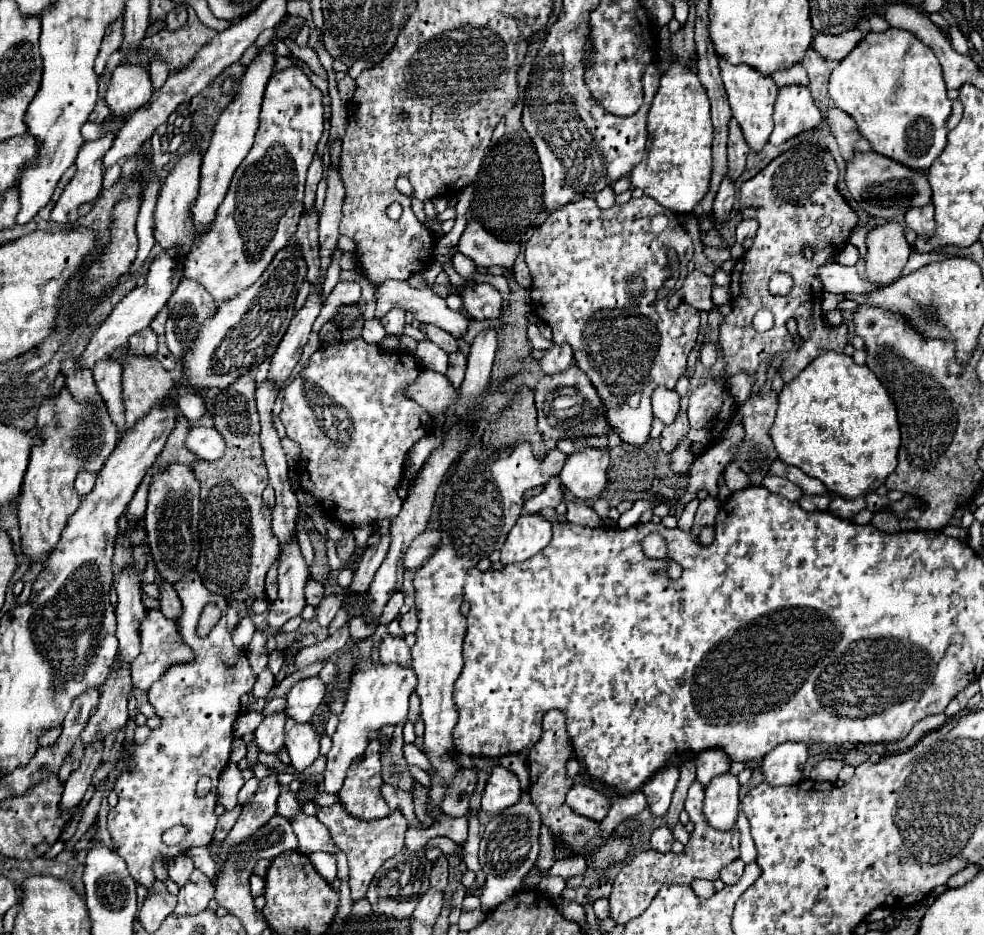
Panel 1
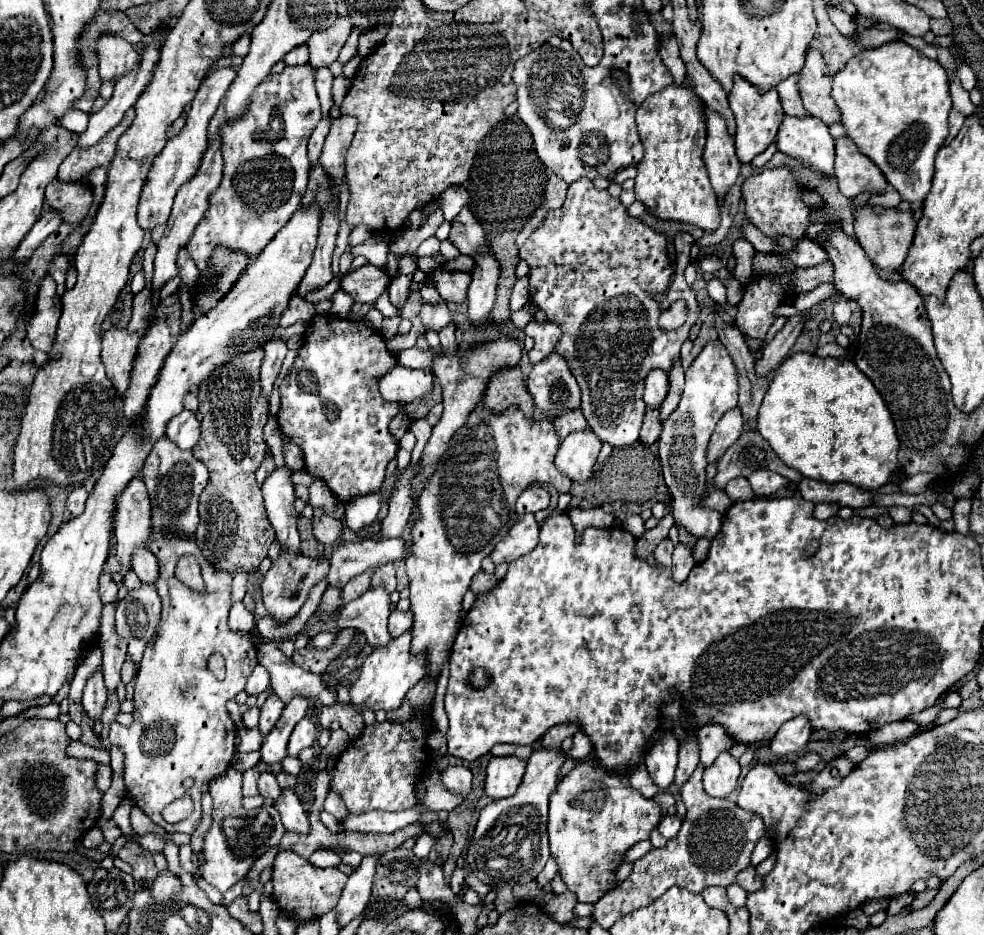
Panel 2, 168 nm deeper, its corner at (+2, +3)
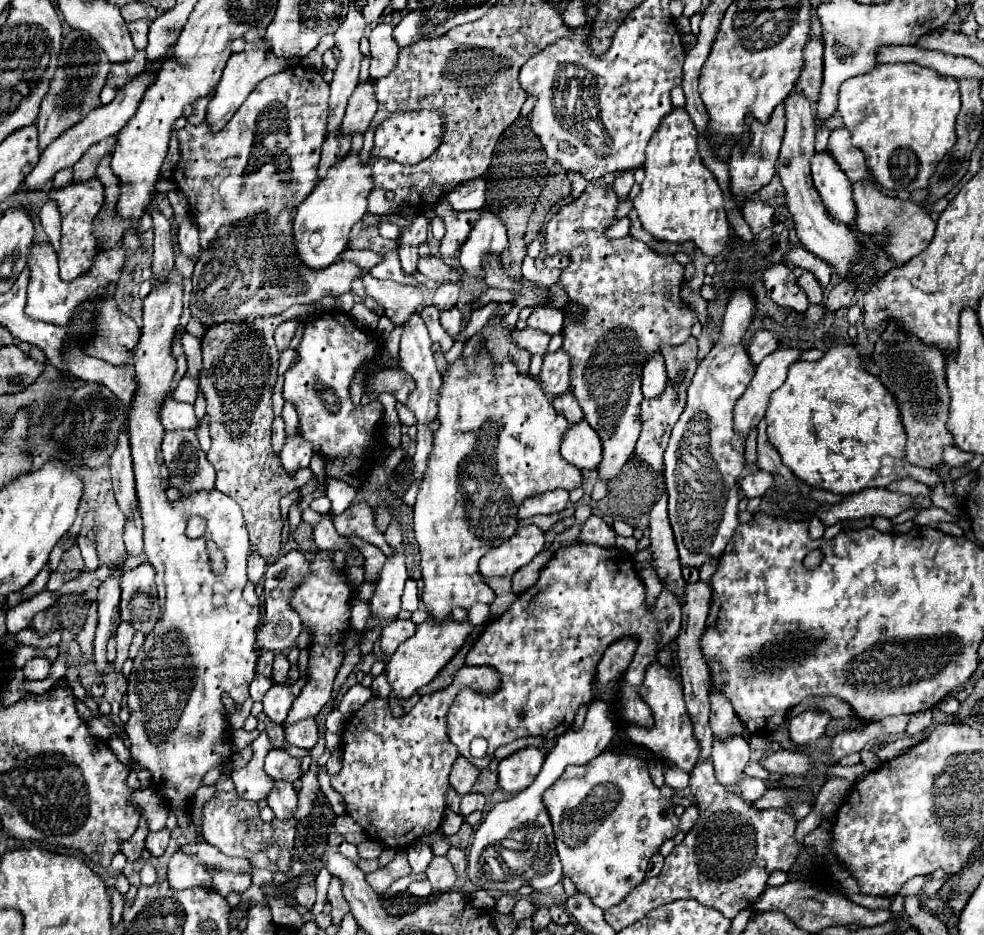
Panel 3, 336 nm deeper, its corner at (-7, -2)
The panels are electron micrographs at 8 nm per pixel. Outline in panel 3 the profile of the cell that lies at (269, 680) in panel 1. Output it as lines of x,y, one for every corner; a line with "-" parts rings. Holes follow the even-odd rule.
255,675
253,683
249,685
251,699
253,699
253,701
261,701
263,695
269,691
271,685
273,685
273,679
267,679
267,677
263,677
263,675

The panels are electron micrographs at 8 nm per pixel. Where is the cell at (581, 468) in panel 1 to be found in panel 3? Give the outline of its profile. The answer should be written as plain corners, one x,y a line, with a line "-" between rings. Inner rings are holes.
585,421
573,423
561,441
561,457
579,469
597,469
601,453
601,439

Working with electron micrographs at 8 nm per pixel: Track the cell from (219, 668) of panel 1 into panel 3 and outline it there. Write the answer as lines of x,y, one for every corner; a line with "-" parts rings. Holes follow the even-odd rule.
169,281
161,283
161,287
153,287
143,301
141,339
135,347
137,395
129,407
129,437
137,501
143,517
143,547
149,563
157,571
155,583
163,607
161,619
133,659
133,671
127,679
127,707
131,719
125,725
125,731
131,741
131,755
153,775
151,785
159,785
157,791
175,811
179,827
187,827
187,799
191,799
195,789
201,787
209,769
223,767
233,755
231,743
225,737
229,723
221,703
221,693
237,695
237,699
249,697
249,683
255,677
257,663
253,645
261,611
259,607
247,605
241,595
247,583
249,555
249,535
241,507
217,489
197,491
181,501
169,501
165,495
169,485
169,473
161,455
165,429
157,413
169,393
175,373
171,343
179,327
181,311
181,283
-
193,515
207,521
207,531
201,539
189,539
185,535
187,519
-
205,539
215,541
223,551
227,559
225,573
215,575
211,571

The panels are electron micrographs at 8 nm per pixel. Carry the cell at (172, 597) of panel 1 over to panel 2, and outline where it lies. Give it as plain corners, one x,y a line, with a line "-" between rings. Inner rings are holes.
142,548
142,550
134,552
132,568
144,584
156,584
156,580
158,580
158,562
156,562
154,554
148,548

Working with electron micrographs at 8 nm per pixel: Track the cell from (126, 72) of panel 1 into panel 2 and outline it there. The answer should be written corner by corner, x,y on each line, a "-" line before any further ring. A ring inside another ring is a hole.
112,36
100,38
98,44
98,66
104,82
118,82
118,78
140,66
140,52
134,44

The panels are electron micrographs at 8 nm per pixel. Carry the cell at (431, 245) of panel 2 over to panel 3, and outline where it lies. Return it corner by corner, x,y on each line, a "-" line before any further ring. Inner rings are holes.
441,199
441,203
435,203
435,205
425,205
421,209
421,213
427,219
433,219
433,215
443,219
443,223
447,227
447,233
445,233
445,237
441,241
441,249
439,249
443,257
451,257
455,251
461,249
461,245
465,243
469,231
477,223
477,217
481,215
481,211
467,211
467,213
453,211
449,207
447,199

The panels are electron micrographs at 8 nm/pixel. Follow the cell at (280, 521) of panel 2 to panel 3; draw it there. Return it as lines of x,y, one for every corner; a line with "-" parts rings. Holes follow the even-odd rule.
301,431
295,437
285,437
285,445
279,453
285,471
297,471
301,467
309,467
311,455
313,455
313,445
307,439
303,439

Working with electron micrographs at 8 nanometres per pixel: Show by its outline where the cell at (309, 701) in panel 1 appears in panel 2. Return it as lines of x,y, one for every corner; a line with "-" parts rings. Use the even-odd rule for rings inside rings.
268,642
258,648
258,662
270,672
272,690
284,704
288,704
296,696
302,696
306,700
318,700
324,706
336,700
336,692
332,692
324,684
320,674
312,674
296,666
278,650
276,642

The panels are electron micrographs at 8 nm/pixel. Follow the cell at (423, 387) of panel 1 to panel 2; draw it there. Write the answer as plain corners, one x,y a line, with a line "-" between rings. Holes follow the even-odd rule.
404,366
392,368
382,380
380,380
380,394
388,402
414,402
418,398
424,398
434,386
434,372
430,368
412,370

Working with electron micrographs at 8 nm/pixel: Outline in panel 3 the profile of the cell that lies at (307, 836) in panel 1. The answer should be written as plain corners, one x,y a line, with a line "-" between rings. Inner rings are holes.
275,781
273,789
267,793
267,805
273,809
277,819
293,819
293,811
297,807
297,793
291,783

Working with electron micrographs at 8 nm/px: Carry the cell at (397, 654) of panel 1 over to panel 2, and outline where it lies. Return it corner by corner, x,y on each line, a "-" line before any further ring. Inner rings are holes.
366,590
360,598
348,602
338,618
338,630
358,628
366,634
366,640
372,648
386,646
392,636
388,632
388,616
390,616
390,596
382,590

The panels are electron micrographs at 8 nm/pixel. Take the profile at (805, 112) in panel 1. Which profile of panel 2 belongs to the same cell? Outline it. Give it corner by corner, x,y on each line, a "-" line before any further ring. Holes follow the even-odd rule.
784,116
776,144
778,150
804,160
814,170
822,170
824,174
834,172
834,138
820,118

